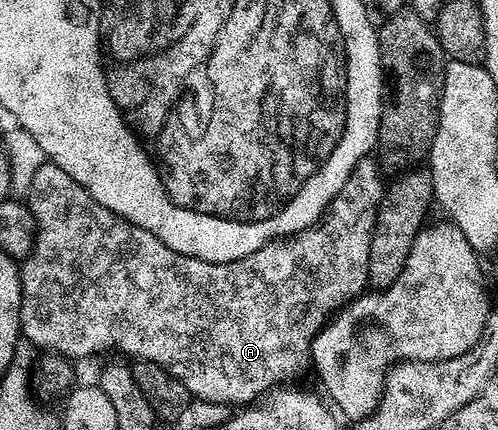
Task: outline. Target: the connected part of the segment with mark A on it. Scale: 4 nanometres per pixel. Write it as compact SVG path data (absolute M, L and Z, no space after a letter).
M44 161L41 165L41 169L37 169L37 173L30 181L29 186L26 188L27 196L25 196L25 202L33 217L35 218L35 243L32 245L31 254L24 260L22 260L19 269L19 280L21 281L21 309L19 310L19 325L21 328L21 335L27 343L31 344L35 349L42 349L47 353L54 353L56 355L62 355L72 361L78 361L83 359L86 355L99 355L106 347L116 347L119 351L124 351L127 356L135 361L142 361L145 363L156 363L161 365L161 369L168 371L173 377L177 377L177 381L181 381L181 385L187 387L187 391L196 400L203 400L211 403L224 403L230 405L250 405L260 397L268 394L272 389L278 388L279 383L282 379L291 379L294 375L299 375L303 370L310 368L311 364L311 343L315 340L316 333L323 327L323 324L330 320L331 316L341 307L346 307L351 300L358 297L358 295L364 294L368 290L369 284L367 281L367 274L369 273L369 241L371 240L371 234L373 233L373 225L375 224L375 218L377 217L377 209L379 203L383 199L383 192L385 190L385 179L382 179L381 168L378 162L375 161L364 161L358 163L353 169L353 173L349 177L349 181L345 181L345 185L341 185L341 189L337 193L337 197L333 197L333 201L328 205L327 210L324 211L322 220L315 224L313 227L307 227L303 231L299 231L295 235L284 235L281 239L273 239L271 242L264 245L261 249L257 249L253 253L249 253L245 257L241 257L237 261L229 261L228 263L210 263L209 261L201 261L197 257L189 257L188 255L176 255L173 249L169 249L164 243L162 243L157 237L153 237L153 233L149 233L145 229L141 229L137 225L133 225L129 221L125 221L117 213L113 213L109 209L105 209L105 205L101 205L92 195L88 193L86 189L80 185L77 181L73 181L73 177L69 177L69 173L65 173L65 169L61 169L56 163L50 161Z

